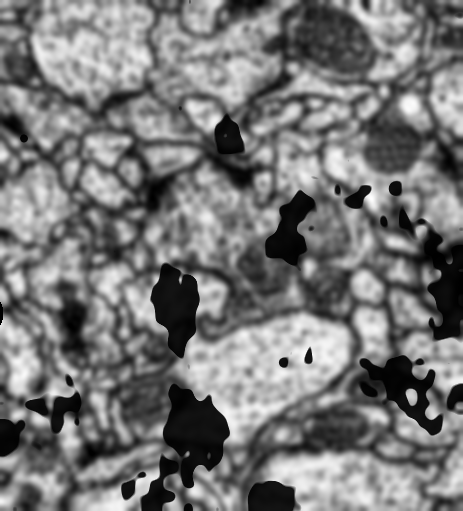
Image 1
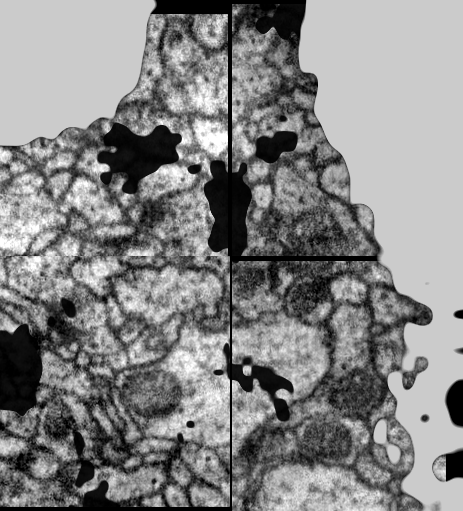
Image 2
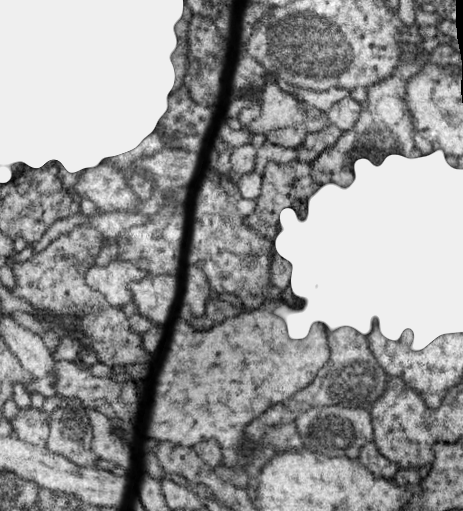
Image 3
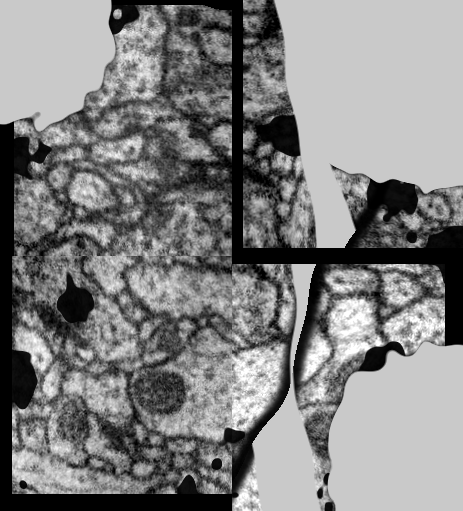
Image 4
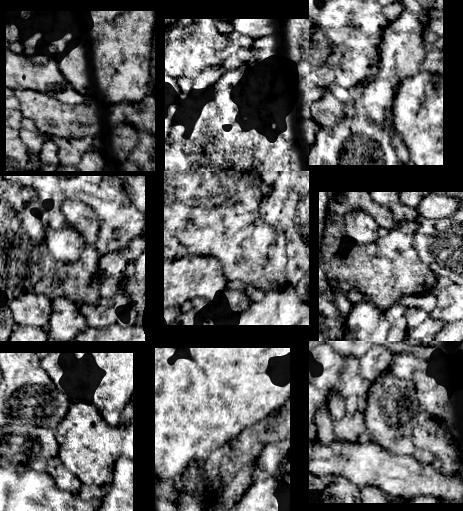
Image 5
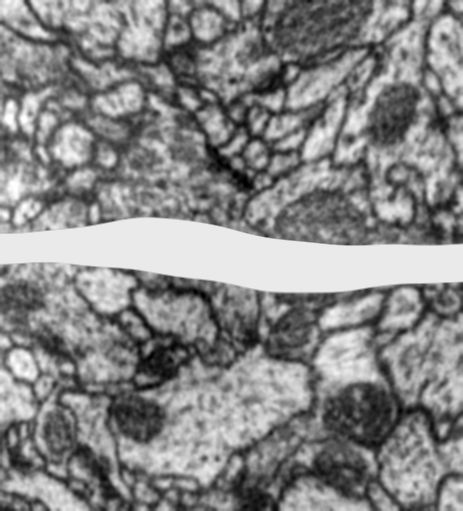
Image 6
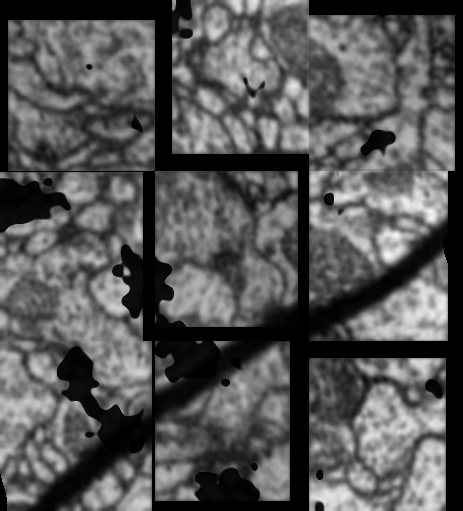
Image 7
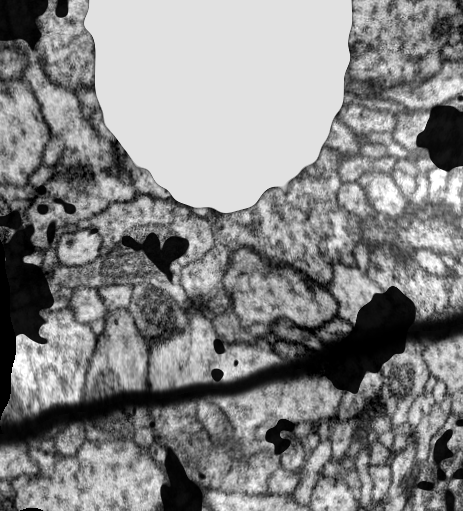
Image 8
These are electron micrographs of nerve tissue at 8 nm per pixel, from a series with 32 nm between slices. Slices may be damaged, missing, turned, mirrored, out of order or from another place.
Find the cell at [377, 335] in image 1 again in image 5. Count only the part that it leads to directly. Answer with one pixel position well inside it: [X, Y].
[29, 398]

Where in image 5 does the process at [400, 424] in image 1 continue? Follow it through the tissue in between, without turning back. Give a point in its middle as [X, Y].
[87, 444]

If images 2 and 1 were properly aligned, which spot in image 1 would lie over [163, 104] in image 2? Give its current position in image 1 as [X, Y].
[156, 92]

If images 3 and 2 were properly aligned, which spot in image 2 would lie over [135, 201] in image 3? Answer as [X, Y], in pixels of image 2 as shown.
[116, 210]

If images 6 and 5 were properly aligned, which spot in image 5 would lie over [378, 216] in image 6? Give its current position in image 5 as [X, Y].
[48, 246]

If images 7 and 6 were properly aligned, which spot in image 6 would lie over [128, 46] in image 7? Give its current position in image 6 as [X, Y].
[117, 0]

